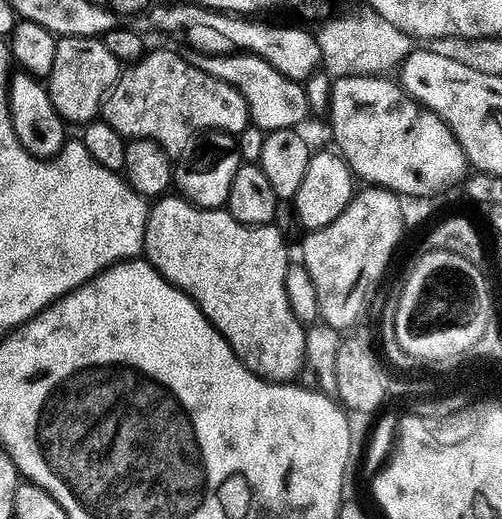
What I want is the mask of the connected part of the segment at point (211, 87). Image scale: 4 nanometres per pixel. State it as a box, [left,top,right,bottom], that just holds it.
[102,50,250,160]

